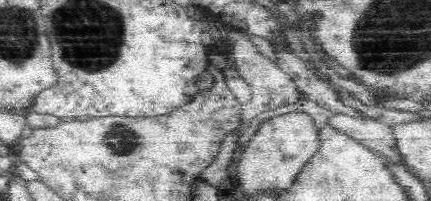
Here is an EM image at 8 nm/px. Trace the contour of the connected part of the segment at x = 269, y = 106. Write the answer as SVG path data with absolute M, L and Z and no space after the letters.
M236 35L234 37L234 66L238 74L251 86L252 98L246 103L241 110L241 124L236 130L238 138L244 134L244 130L248 128L254 118L262 112L274 110L275 108L286 107L299 101L299 92L295 82L289 74L286 74L277 64L270 58L258 52L256 45L250 41L248 36Z

